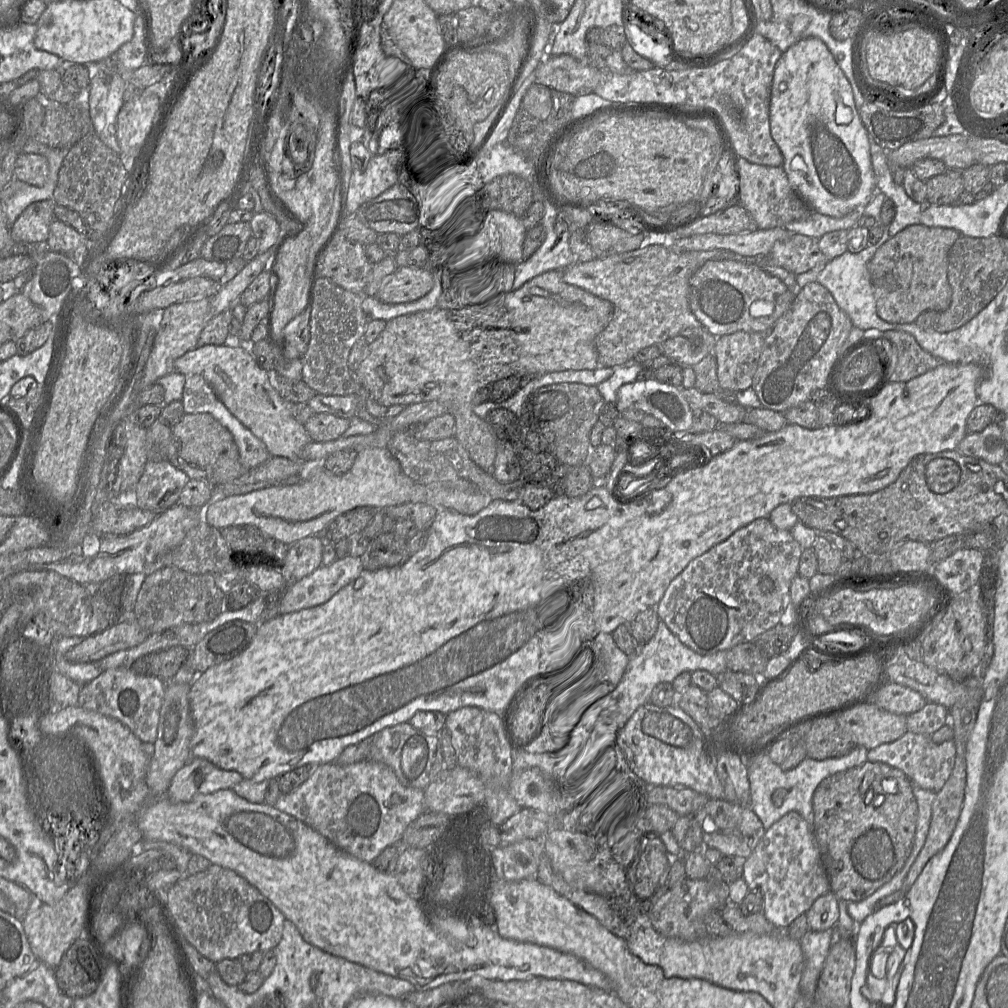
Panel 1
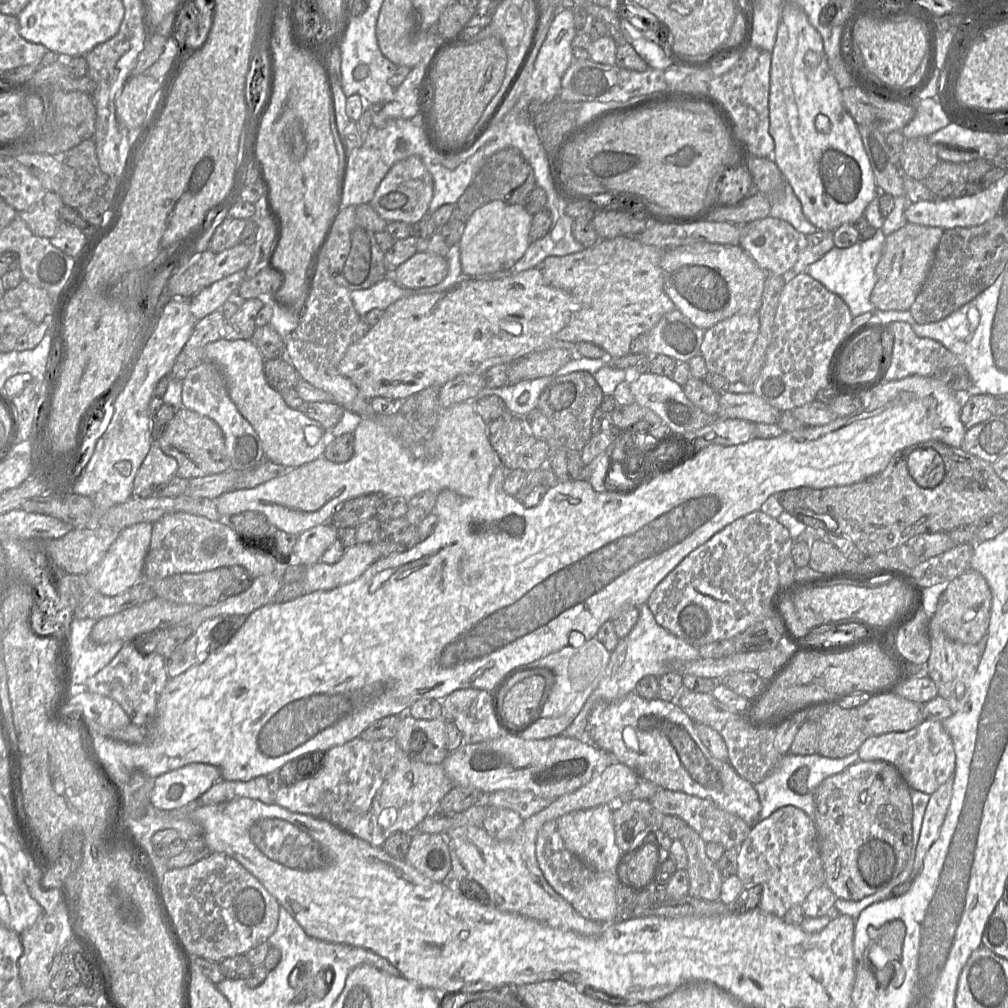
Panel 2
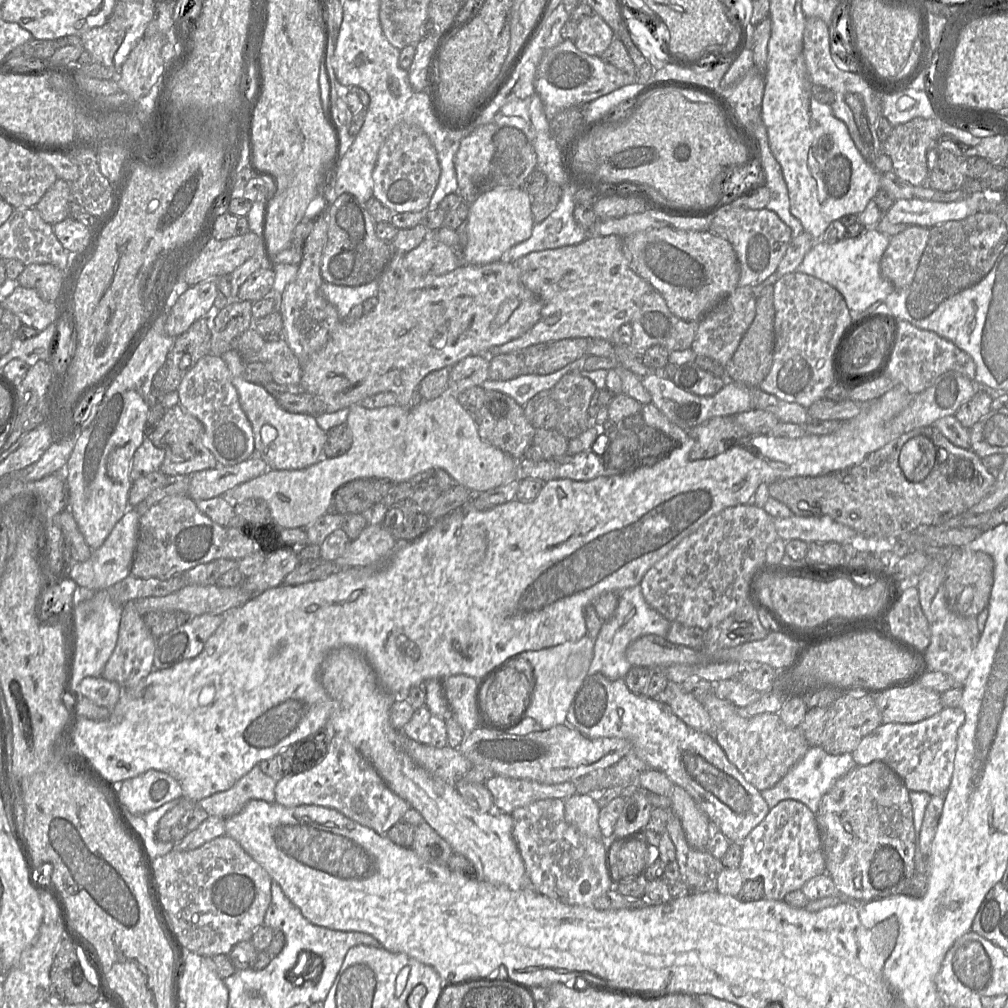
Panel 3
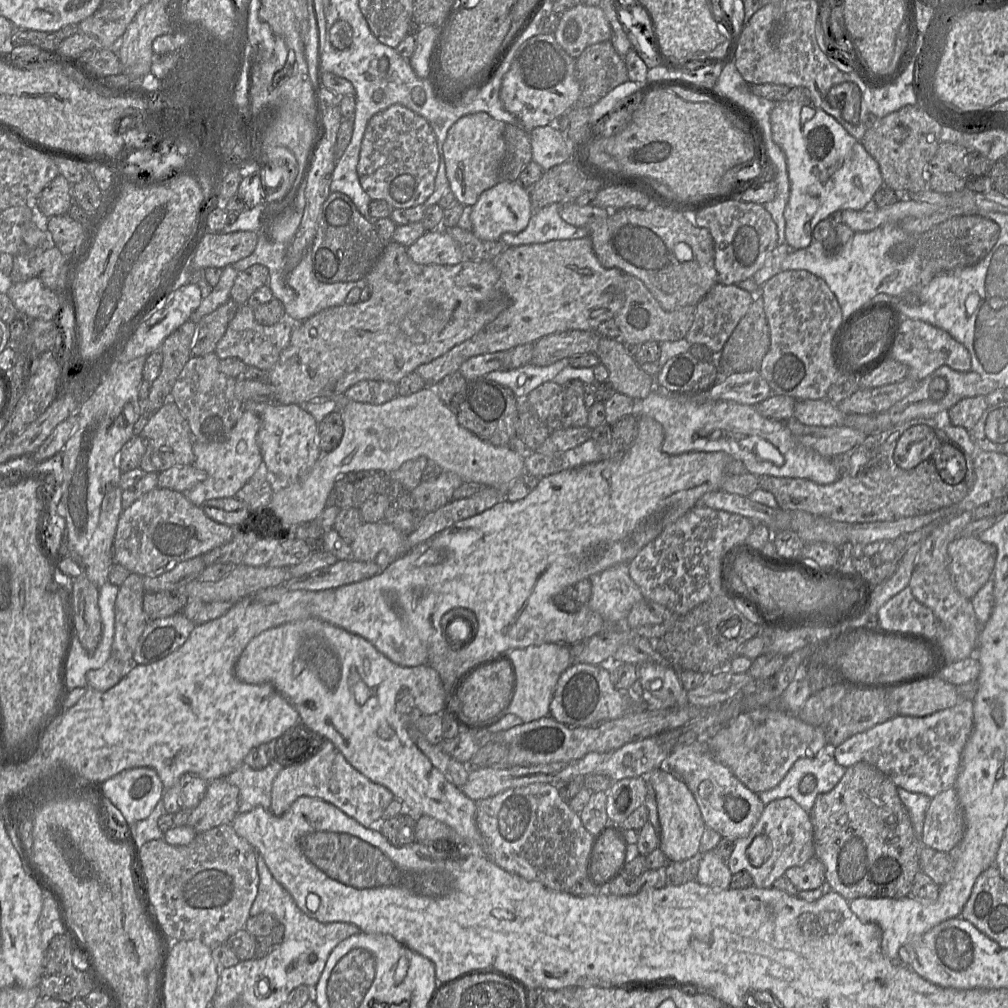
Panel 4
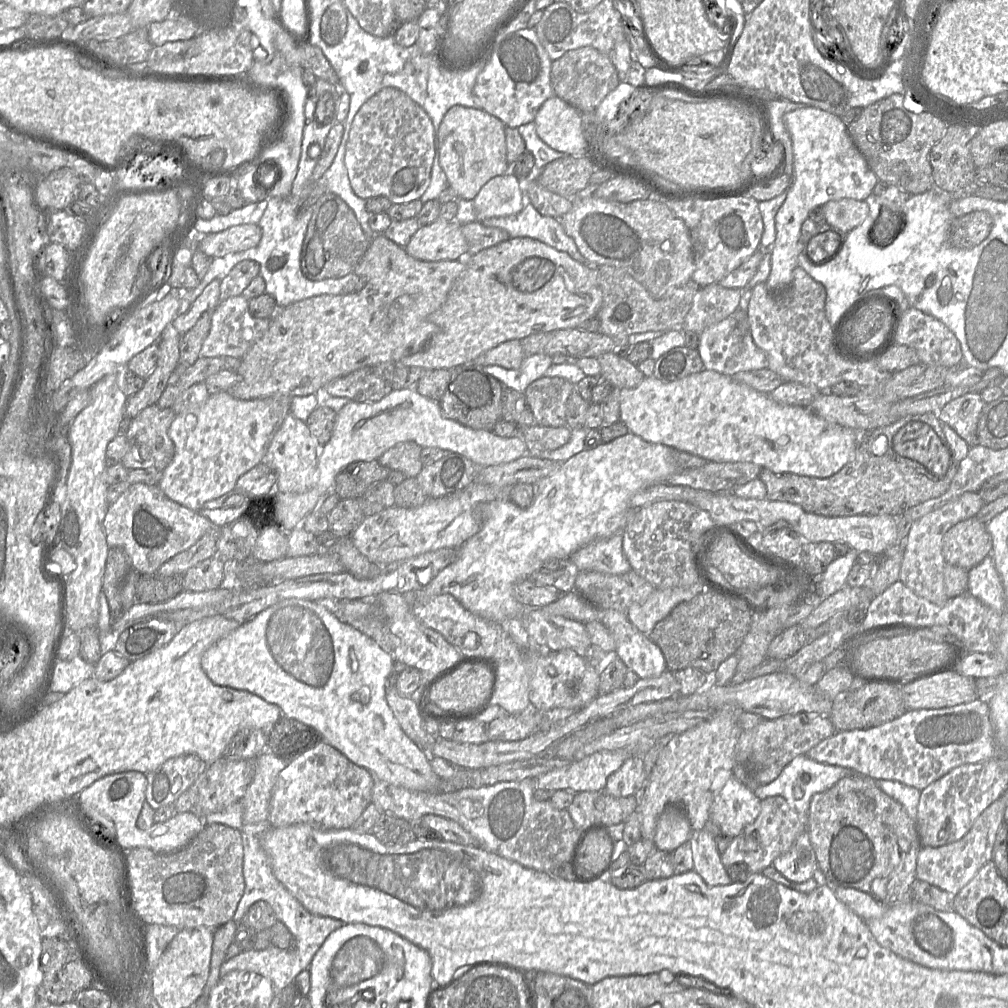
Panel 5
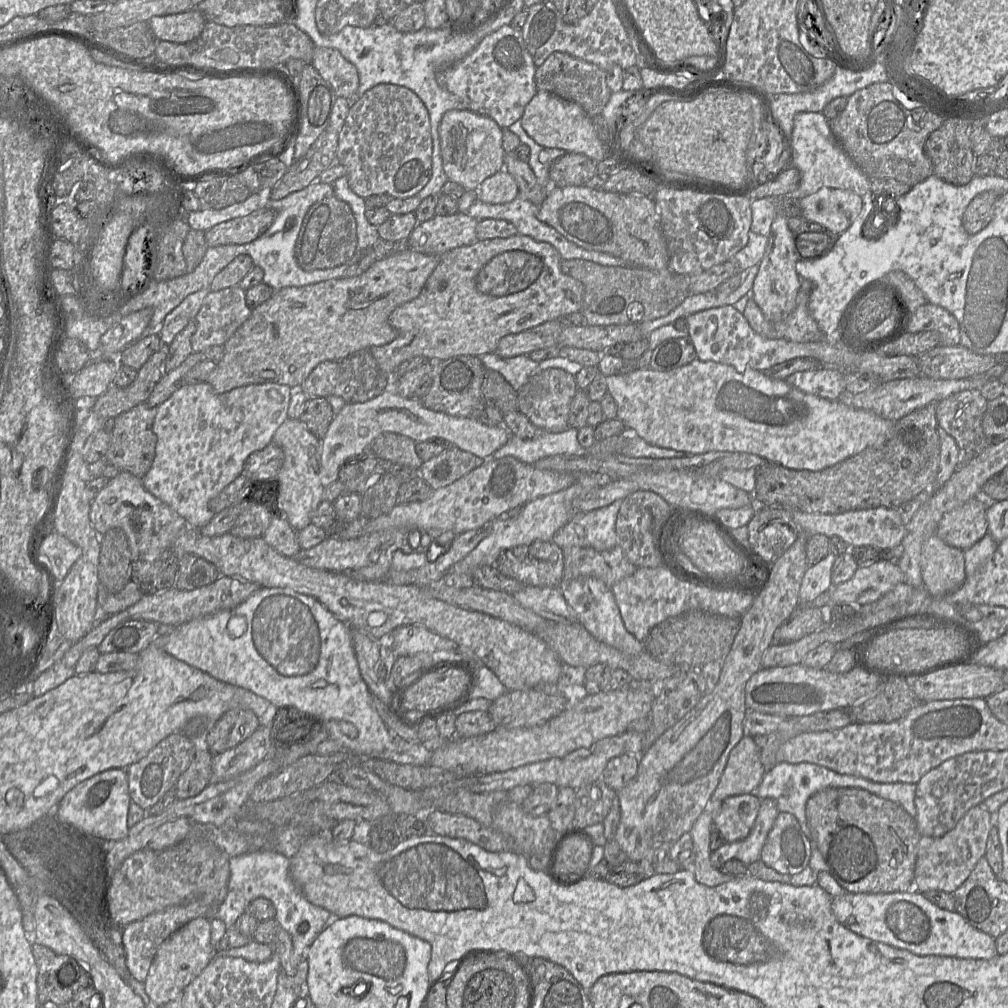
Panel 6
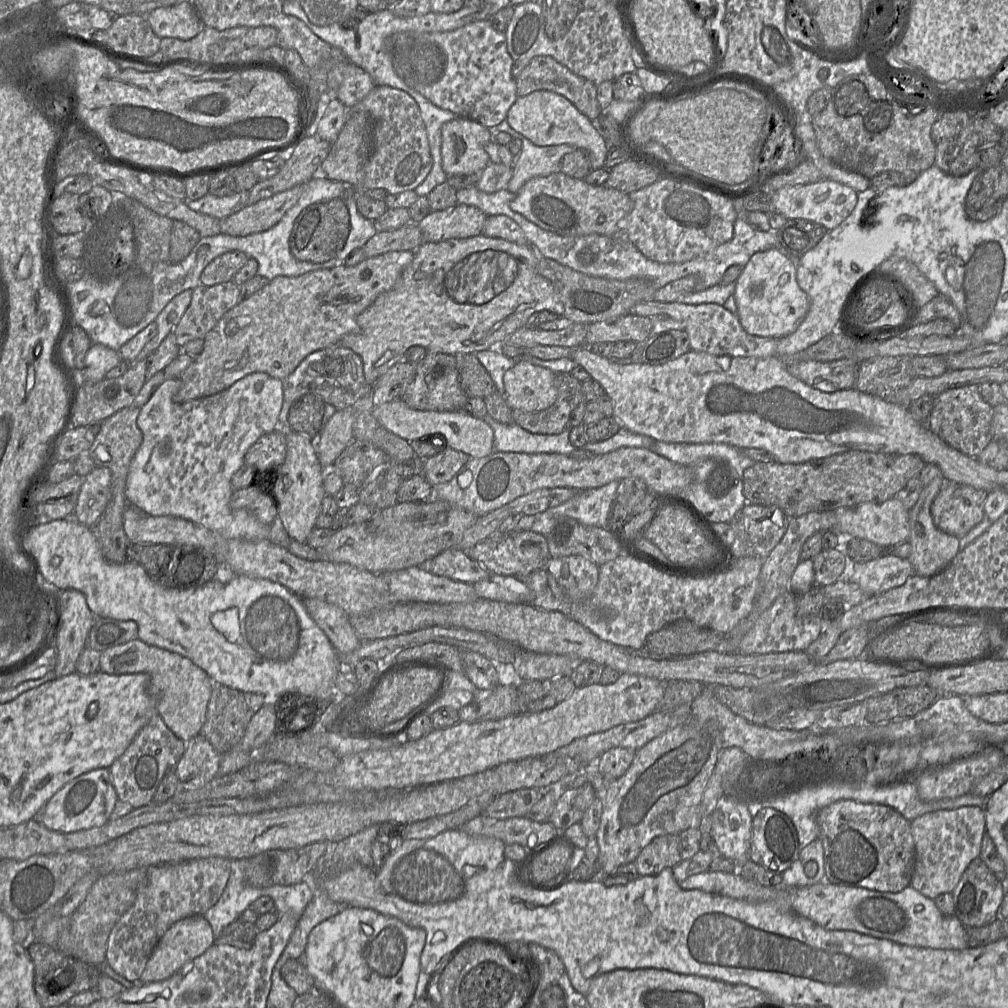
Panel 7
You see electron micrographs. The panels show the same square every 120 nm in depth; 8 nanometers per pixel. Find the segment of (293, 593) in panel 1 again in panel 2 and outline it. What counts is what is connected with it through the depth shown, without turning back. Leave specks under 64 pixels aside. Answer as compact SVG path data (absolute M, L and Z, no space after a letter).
M357 543L345 550L339 561L333 564L318 562L308 567L301 581L304 593L329 591L360 577L380 558L372 543Z

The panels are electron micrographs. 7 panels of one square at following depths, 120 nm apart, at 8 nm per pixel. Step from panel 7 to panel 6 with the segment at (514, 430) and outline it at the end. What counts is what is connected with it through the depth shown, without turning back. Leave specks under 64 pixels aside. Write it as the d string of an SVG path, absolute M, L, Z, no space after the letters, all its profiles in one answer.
M569 427L561 433L542 432L532 439L521 439L510 433L509 439L496 450L493 458L512 456L526 464L555 455L584 454L585 449L578 442L578 430Z

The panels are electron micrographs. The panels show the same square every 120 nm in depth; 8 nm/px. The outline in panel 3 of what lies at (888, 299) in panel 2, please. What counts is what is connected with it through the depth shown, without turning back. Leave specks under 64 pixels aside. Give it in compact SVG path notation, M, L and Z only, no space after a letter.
M915 225L890 237L880 260L880 271L895 289L905 289L913 282L928 238L929 228Z

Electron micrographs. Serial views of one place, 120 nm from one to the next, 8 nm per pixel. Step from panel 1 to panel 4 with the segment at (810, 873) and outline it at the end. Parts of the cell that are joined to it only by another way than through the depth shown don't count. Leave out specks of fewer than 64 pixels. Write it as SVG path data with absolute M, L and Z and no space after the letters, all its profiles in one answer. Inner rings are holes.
M782 798L765 805L759 820L751 831L734 842L733 851L726 863L732 874L746 871L751 875L755 887L767 889L773 887L774 881L784 876L789 868L802 866L814 856L813 826L809 813L791 798ZM759 835L767 840L767 854L762 865L754 866L746 851L754 837Z

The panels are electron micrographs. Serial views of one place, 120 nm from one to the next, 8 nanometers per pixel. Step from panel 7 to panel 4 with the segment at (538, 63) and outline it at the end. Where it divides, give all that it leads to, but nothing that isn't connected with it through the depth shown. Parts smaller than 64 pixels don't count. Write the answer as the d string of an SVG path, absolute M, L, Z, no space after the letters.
M610 40L588 46L575 60L580 96L574 107L592 107L612 89L629 80L625 60L616 52Z

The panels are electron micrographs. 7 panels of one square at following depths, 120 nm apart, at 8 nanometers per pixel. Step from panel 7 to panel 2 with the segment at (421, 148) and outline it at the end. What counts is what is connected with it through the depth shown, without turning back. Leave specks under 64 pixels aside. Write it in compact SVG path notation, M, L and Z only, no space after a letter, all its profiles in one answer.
M411 155L396 162L377 187L370 204L386 221L415 224L427 213L433 198L434 182L420 157Z

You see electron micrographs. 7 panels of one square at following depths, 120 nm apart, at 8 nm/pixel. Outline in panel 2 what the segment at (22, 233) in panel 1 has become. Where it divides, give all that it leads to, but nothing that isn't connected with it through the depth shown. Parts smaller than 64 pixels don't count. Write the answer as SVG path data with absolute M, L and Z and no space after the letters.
M47 191L30 208L17 212L17 215L34 235L50 240L60 223L59 209L62 206L61 196L58 193Z

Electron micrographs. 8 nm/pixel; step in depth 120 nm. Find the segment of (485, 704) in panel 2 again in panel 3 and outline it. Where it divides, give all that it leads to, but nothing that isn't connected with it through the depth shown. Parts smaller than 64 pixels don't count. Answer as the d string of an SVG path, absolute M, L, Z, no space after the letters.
M452 675L440 681L449 715L467 735L477 727L486 727L486 719L480 718L478 709L477 679L466 675Z

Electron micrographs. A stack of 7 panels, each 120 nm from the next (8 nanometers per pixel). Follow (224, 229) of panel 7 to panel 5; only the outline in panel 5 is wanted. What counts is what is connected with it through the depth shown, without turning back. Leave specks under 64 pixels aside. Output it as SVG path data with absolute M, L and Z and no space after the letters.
M241 224L205 235L199 243L199 250L212 258L223 257L253 248L261 238L262 230L258 224Z

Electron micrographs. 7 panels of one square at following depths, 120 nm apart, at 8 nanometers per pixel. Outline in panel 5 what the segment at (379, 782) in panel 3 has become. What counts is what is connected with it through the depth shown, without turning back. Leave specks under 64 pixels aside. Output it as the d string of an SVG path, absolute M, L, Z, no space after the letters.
M320 741L279 773L269 803L269 822L278 828L306 823L327 830L350 829L371 804L374 784L374 776L368 770L350 762L326 741Z

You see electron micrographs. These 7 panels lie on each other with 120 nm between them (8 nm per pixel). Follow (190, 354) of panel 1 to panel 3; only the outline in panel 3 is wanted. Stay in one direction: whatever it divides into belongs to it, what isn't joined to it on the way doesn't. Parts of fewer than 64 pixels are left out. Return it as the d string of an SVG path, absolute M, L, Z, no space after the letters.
M230 349L224 352L221 357L228 366L241 407L252 426L255 442L253 456L263 459L271 470L303 469L320 460L323 457L326 433L317 424L315 416L292 413L283 409L263 385L245 380L243 378L245 361L238 351Z

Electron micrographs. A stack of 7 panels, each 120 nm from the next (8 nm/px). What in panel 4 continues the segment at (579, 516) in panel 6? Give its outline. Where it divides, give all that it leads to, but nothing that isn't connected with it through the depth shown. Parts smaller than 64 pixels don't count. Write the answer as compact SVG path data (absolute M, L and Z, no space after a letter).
M619 563L587 578L591 595L587 605L619 631L630 631L627 615L643 595L632 580L627 564Z

